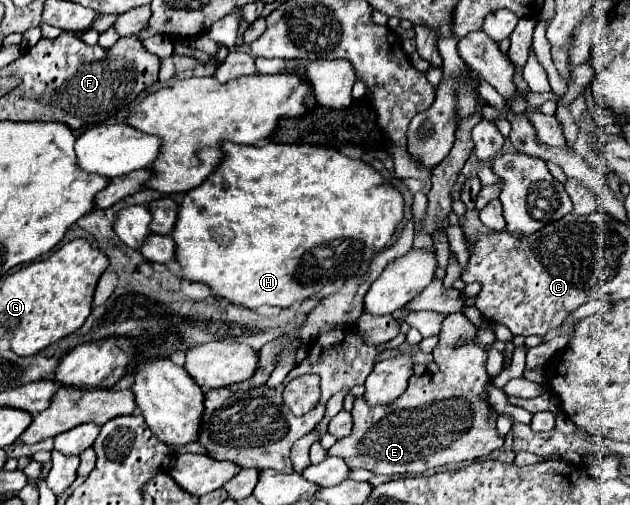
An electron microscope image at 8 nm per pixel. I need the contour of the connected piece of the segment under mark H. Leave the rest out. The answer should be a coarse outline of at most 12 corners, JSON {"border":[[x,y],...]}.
{"border":[[222,143],[172,239],[188,281],[290,307],[404,219],[370,163]]}

